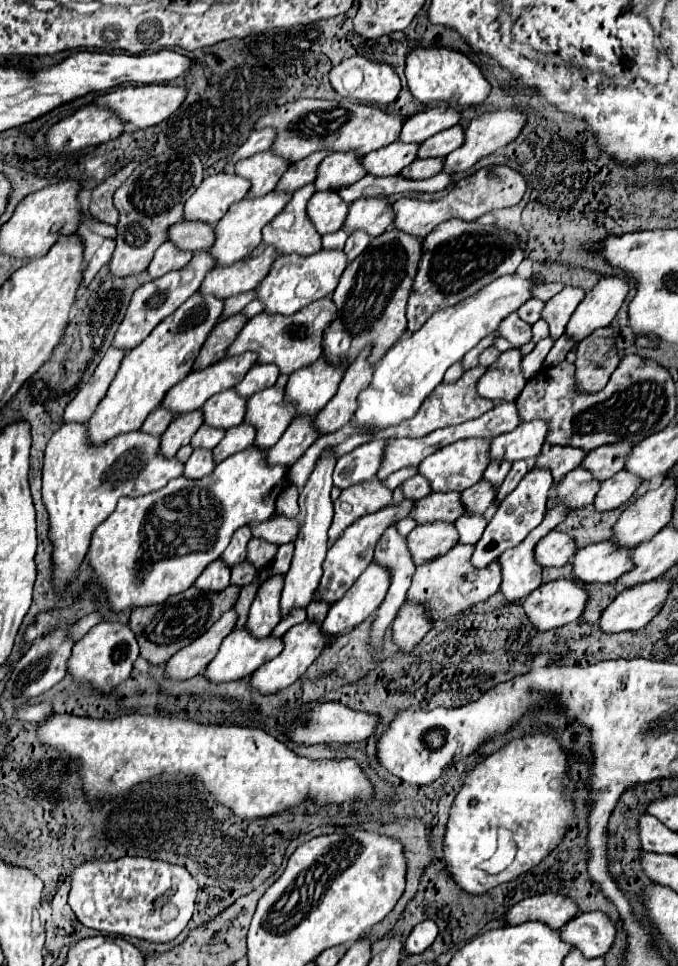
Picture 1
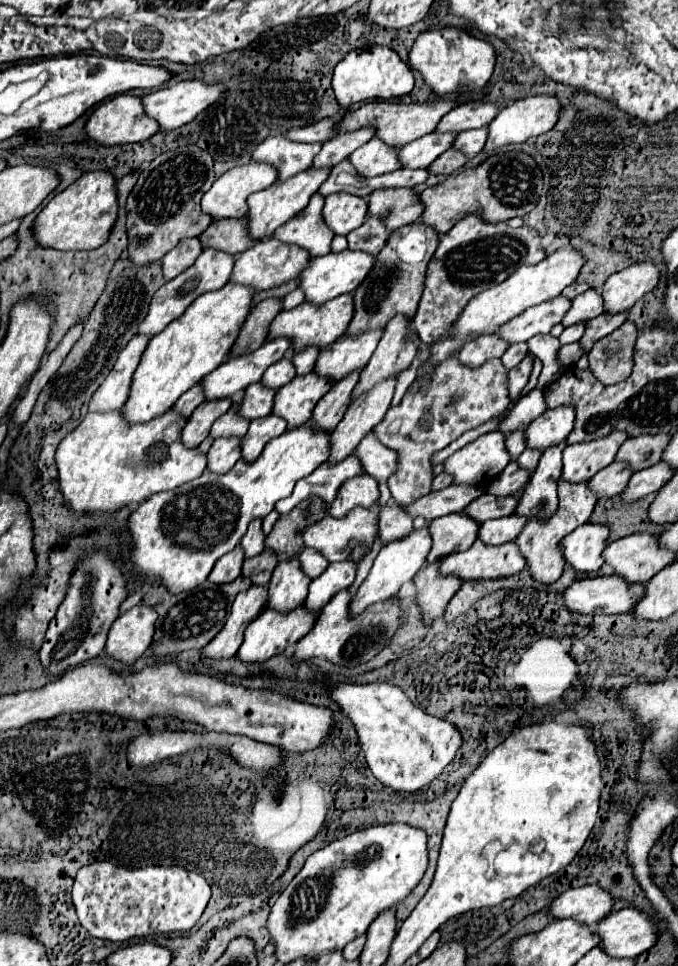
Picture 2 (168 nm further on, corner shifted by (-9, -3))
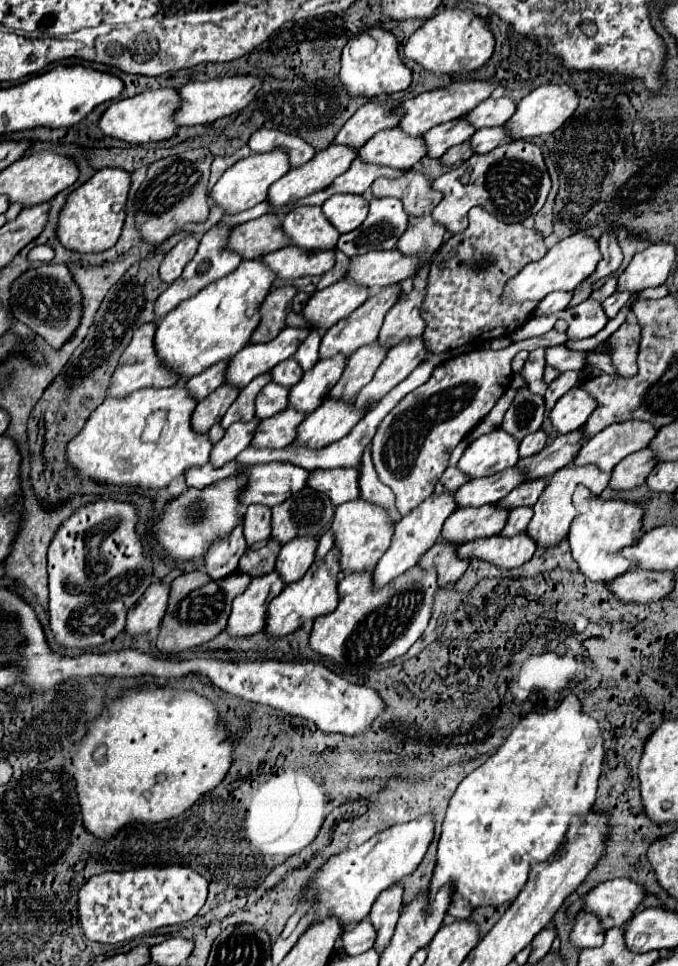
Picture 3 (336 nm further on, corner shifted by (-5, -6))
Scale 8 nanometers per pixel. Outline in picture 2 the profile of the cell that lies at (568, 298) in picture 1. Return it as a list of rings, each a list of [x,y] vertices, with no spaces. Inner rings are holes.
[[[587,290],[585,294],[577,296],[571,302],[571,310],[563,318],[563,326],[577,324],[577,320],[591,320],[591,318],[595,318],[597,314],[603,314],[603,312],[605,312],[603,298],[595,290]]]

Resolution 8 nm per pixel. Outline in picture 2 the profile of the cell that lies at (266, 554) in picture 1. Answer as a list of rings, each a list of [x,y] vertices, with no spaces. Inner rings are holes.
[[[309,496],[289,514],[281,514],[271,534],[265,538],[265,546],[273,548],[281,558],[293,558],[303,550],[303,530],[327,516],[329,504],[317,496]]]

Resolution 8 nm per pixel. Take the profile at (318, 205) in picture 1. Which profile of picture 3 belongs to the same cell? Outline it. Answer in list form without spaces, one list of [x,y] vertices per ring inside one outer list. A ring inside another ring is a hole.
[[[333,195],[323,203],[323,215],[337,227],[339,233],[357,229],[369,211],[369,201],[363,195]]]

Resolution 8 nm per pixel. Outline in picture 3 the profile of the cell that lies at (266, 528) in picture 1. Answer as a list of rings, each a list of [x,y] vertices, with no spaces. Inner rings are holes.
[[[355,499],[349,503],[343,503],[335,509],[335,519],[331,525],[331,531],[335,535],[335,549],[339,551],[339,565],[343,571],[357,573],[357,571],[373,571],[379,557],[387,551],[393,535],[393,525],[387,523],[387,513],[371,503],[365,503],[363,499]],[[377,519],[381,519],[379,525],[389,525],[387,529],[377,529]]]

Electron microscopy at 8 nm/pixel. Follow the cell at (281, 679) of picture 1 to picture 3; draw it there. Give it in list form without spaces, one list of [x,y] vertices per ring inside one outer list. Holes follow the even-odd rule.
[[[413,567],[387,587],[373,591],[369,571],[347,573],[339,581],[337,591],[339,605],[333,613],[315,619],[309,647],[337,663],[347,661],[351,667],[371,669],[401,657],[421,637],[431,617],[437,575],[435,571],[421,571],[419,567]]]

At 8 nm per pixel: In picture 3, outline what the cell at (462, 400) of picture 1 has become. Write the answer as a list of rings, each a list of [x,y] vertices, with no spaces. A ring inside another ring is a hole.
[[[551,329],[541,337],[511,343],[501,351],[471,351],[455,355],[437,365],[427,383],[399,401],[399,405],[377,427],[371,451],[379,479],[393,489],[401,515],[409,515],[415,505],[433,493],[447,467],[451,451],[473,431],[473,427],[479,425],[511,385],[511,359],[515,353],[521,349],[533,351],[539,347],[561,345],[565,341],[567,337],[563,333]]]

